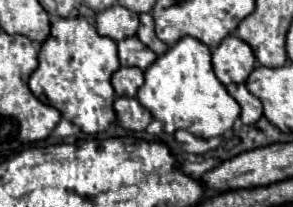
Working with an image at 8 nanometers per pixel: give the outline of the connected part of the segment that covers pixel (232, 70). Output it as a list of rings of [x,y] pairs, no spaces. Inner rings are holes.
[[[230,34],[222,40],[222,44],[212,52],[212,66],[216,72],[216,78],[228,86],[228,84],[240,84],[246,82],[248,74],[254,70],[256,58],[252,48],[240,40],[236,34]]]

